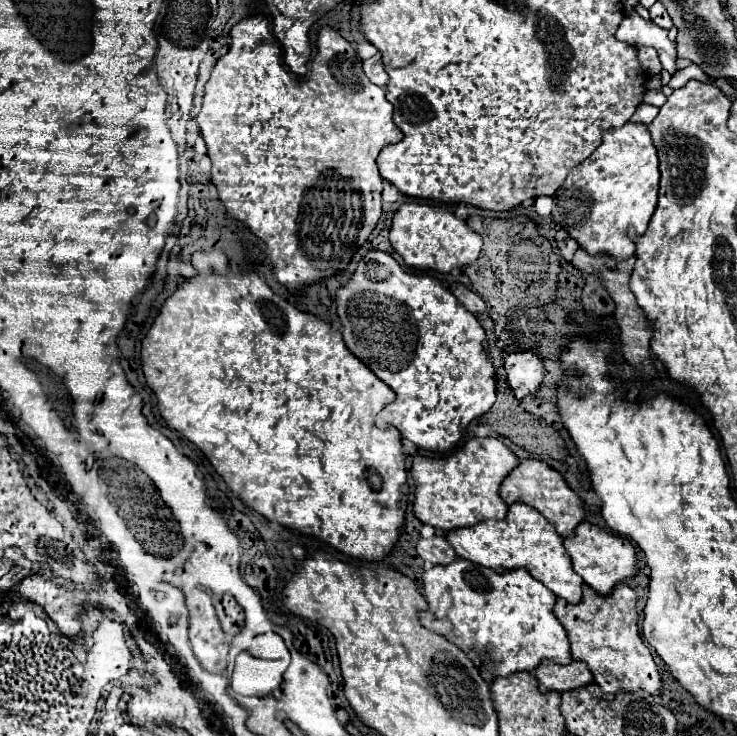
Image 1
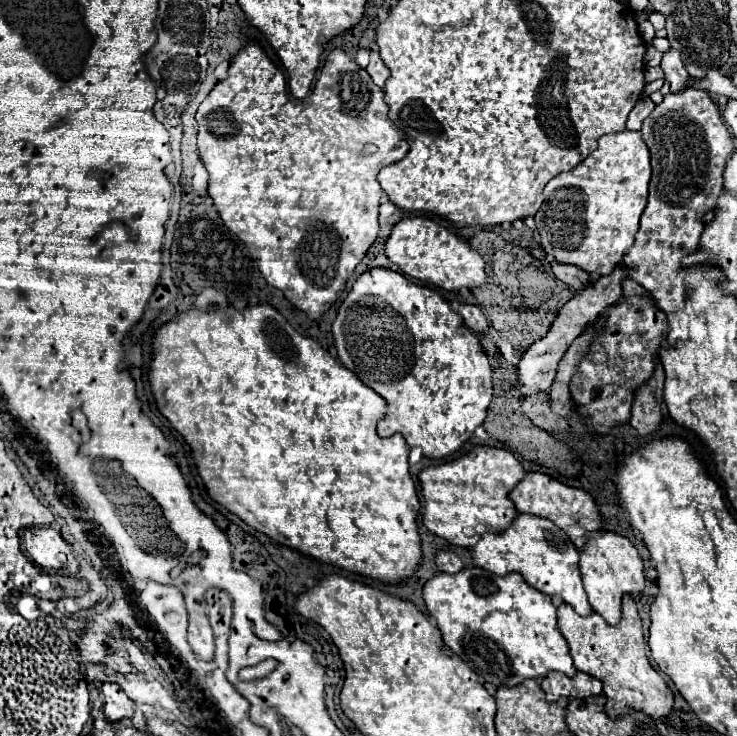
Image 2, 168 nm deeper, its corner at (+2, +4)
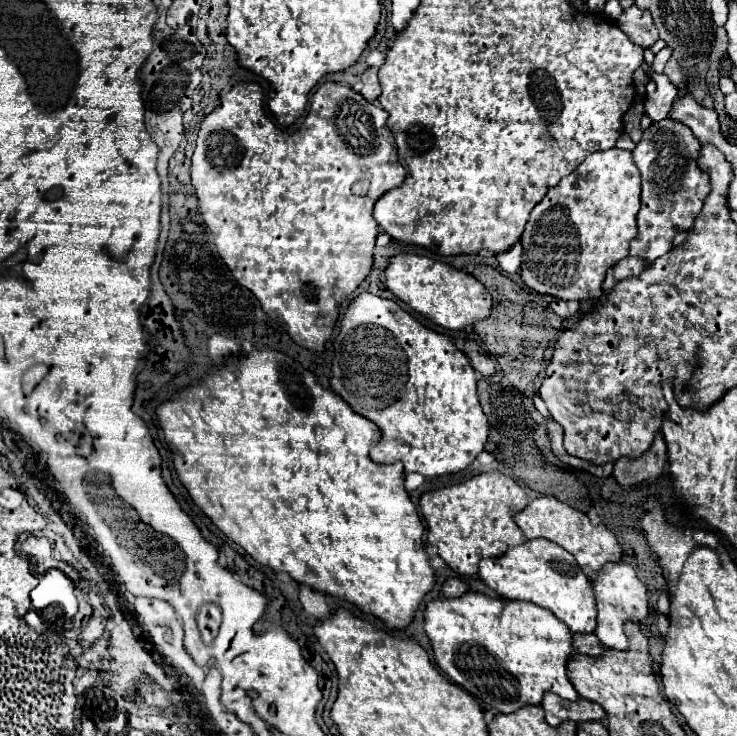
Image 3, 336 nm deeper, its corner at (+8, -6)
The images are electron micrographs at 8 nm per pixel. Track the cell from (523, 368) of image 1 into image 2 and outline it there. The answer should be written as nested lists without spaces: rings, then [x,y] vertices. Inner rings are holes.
[[[614,268],[612,274],[598,278],[590,288],[584,288],[580,294],[576,294],[568,304],[562,306],[560,316],[554,320],[552,328],[548,330],[548,334],[544,338],[540,338],[538,342],[534,342],[522,356],[520,362],[516,366],[516,374],[518,374],[518,382],[522,386],[528,388],[538,388],[538,390],[548,390],[554,382],[556,376],[556,368],[558,362],[562,360],[566,348],[570,346],[570,342],[584,330],[584,326],[588,326],[588,322],[594,322],[594,318],[610,304],[614,304],[620,298],[620,282],[626,278],[626,270],[622,268]]]

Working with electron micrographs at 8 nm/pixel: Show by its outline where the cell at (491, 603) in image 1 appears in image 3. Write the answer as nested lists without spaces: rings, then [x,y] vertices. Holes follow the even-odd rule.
[[[468,592],[466,596],[460,596],[460,598],[436,598],[432,600],[428,606],[426,606],[426,634],[432,642],[432,650],[434,650],[434,662],[436,666],[454,682],[458,684],[460,688],[464,688],[468,694],[472,694],[476,700],[480,700],[482,704],[494,708],[498,714],[510,714],[510,712],[516,712],[520,710],[520,706],[528,706],[528,704],[540,704],[542,698],[544,698],[544,692],[554,692],[558,696],[562,696],[564,700],[578,700],[578,692],[574,690],[572,682],[568,680],[566,676],[566,664],[568,660],[574,656],[574,648],[572,648],[572,632],[566,628],[566,624],[562,620],[558,620],[548,608],[540,608],[538,604],[534,602],[514,602],[514,600],[502,600],[502,598],[490,598],[486,594],[480,594],[480,592]]]

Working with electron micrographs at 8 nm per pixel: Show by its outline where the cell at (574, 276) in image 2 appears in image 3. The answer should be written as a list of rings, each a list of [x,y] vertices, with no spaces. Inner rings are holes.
[[[552,300],[552,310],[560,316],[560,318],[572,318],[578,312],[580,304],[578,302],[562,302],[562,300]]]

